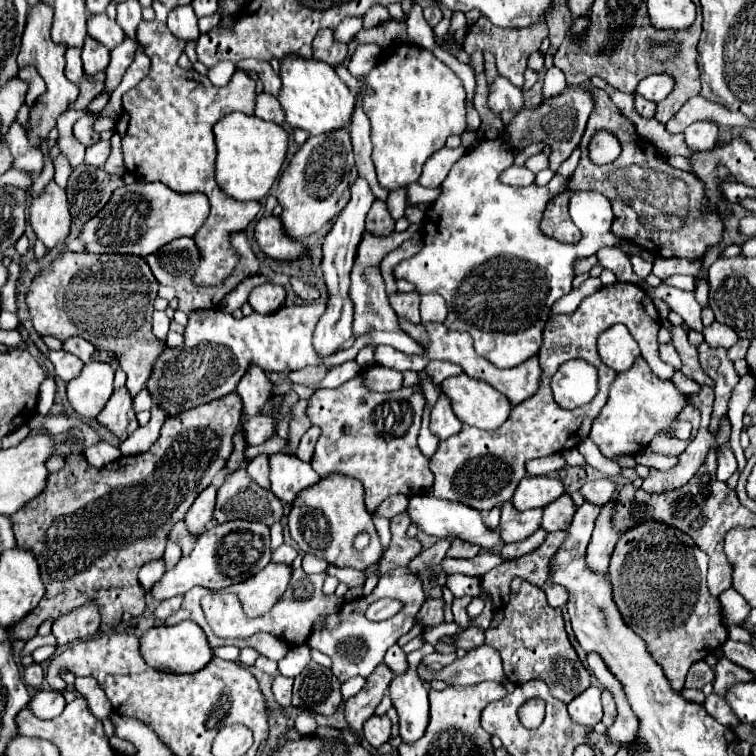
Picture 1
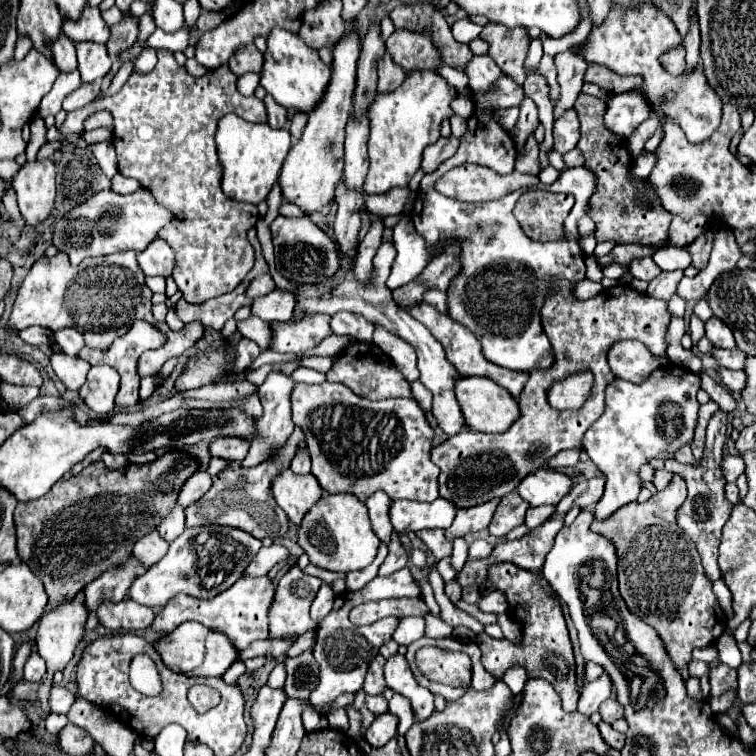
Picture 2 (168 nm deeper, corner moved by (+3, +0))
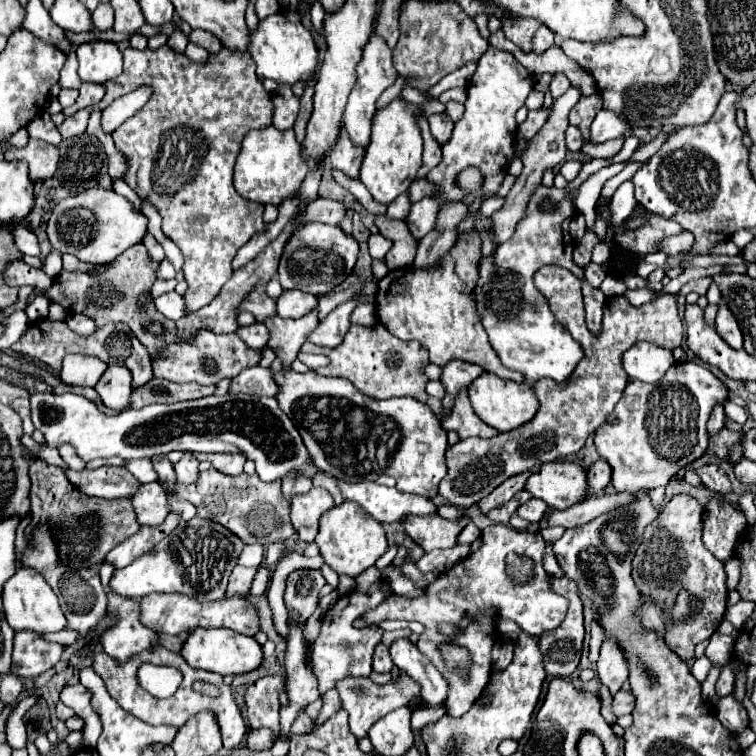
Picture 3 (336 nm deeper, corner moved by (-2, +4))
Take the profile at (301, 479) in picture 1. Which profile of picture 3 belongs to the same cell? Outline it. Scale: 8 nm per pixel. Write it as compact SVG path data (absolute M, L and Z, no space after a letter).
M312 488L302 498L294 498L292 502L292 526L296 528L296 534L302 542L310 544L314 542L318 534L318 522L324 512L334 506L334 500L328 490L324 488Z

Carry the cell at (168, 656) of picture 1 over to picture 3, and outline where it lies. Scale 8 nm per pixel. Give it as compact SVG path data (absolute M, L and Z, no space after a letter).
M192 630L182 648L182 656L192 668L218 672L222 676L246 674L262 664L262 646L256 642L256 638L234 634L232 630Z

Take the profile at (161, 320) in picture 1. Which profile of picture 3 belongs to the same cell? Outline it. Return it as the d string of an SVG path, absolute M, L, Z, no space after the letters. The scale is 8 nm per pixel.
M172 290L172 292L166 292L158 298L154 298L154 304L156 304L156 310L162 312L166 318L172 318L172 320L178 320L182 316L186 316L186 308L184 308L184 298Z

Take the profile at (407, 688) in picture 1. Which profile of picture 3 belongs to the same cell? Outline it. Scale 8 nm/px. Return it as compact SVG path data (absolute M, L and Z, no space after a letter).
M396 638L390 646L390 656L400 670L406 670L422 686L422 700L426 704L434 706L446 700L448 680L410 638Z

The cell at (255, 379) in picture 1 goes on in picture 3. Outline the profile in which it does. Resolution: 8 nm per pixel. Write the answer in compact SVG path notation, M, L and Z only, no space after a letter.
M254 322L250 326L240 326L236 330L236 334L254 350L262 350L268 342L268 328L260 322Z

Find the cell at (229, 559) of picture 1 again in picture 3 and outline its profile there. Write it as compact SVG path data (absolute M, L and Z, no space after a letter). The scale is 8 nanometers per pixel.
M196 516L188 522L182 522L172 534L160 540L150 554L146 552L130 562L130 566L114 570L110 578L110 588L126 598L142 598L152 592L176 592L186 594L198 602L220 600L226 592L226 578L236 566L242 546L244 542L222 524Z

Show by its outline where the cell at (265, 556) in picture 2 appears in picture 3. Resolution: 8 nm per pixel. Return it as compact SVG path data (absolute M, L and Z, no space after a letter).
M234 566L230 578L228 578L228 588L224 598L232 598L232 596L246 596L246 592L250 592L250 584L252 578L256 574L256 568L246 568L246 566Z

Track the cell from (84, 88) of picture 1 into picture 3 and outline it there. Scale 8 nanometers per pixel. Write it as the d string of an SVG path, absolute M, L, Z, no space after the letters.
M86 82L86 84L80 86L80 96L78 96L78 100L76 100L70 108L64 108L62 114L64 114L64 116L72 116L72 114L76 114L80 108L98 104L98 102L102 100L102 96L104 96L104 86L88 84L88 82Z

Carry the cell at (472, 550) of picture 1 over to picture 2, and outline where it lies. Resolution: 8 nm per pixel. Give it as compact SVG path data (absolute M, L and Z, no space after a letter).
M421 530L421 534L417 534L417 536L429 546L429 550L435 554L437 560L451 556L453 544L443 536L443 530Z

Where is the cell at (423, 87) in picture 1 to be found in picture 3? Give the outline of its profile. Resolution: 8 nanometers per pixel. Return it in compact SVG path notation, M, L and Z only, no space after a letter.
M402 98L394 100L384 110L376 112L372 124L372 140L368 152L364 156L360 168L360 180L372 194L372 198L380 204L390 204L396 196L408 190L408 186L416 180L416 172L422 166L422 134L416 124L416 116L420 116L420 108L404 102Z

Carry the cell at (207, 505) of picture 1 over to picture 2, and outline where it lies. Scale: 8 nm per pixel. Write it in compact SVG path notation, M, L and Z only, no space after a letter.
M199 470L197 474L193 474L193 478L189 478L189 482L185 482L185 490L181 490L179 506L187 508L199 502L207 494L209 488L211 488L211 476L205 470Z

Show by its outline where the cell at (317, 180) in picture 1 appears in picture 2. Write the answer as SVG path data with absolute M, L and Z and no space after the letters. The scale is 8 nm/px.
M349 32L341 42L333 48L333 82L321 106L309 114L309 122L301 140L289 150L283 170L279 176L279 184L283 190L283 200L301 208L303 214L319 212L323 206L335 200L337 182L343 176L343 142L345 142L345 126L353 112L353 90L355 90L355 66L359 58L359 38Z

